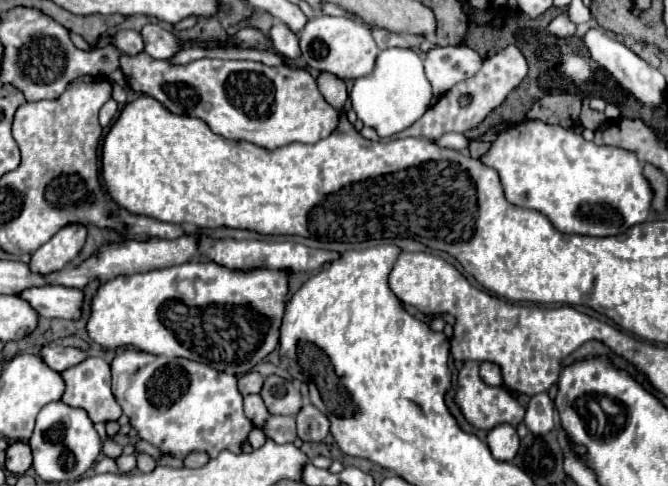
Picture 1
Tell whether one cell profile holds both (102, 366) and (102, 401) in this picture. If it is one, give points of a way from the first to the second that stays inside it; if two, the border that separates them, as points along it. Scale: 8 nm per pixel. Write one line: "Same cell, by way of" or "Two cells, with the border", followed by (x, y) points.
Same cell, by way of (99, 387)

